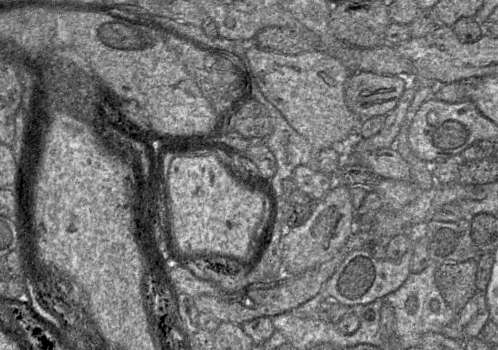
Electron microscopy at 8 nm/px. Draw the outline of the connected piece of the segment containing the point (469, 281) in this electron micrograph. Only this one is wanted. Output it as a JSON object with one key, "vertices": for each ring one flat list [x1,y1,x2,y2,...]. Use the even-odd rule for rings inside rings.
{"vertices":[[478,258,465,262,444,262,437,266,436,283,448,305,459,314,478,292]]}

